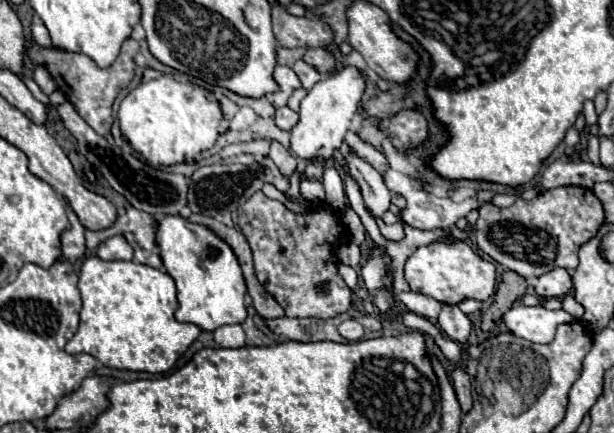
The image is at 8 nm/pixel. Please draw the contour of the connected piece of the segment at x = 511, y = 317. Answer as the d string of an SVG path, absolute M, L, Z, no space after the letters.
M514 304L504 314L504 324L512 334L538 344L552 342L556 328L574 320L576 318L566 310L546 310L542 306L530 308L524 304Z

